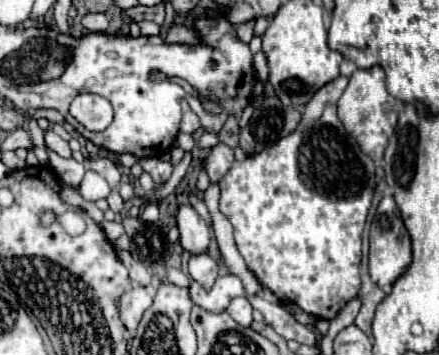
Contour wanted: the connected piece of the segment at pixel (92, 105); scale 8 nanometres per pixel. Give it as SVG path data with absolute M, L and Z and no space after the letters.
M80 93L70 105L70 115L90 131L104 131L114 119L110 101L94 93Z

